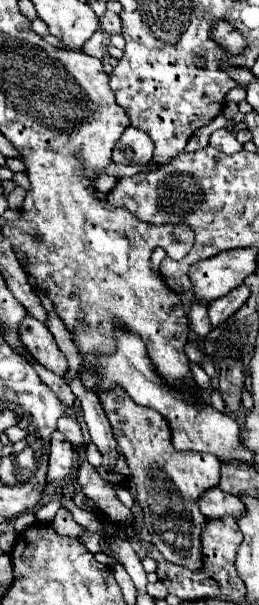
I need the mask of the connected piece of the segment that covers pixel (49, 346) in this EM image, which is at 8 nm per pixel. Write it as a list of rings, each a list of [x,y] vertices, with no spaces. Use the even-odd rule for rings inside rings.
[[[26,316],[20,322],[20,338],[24,342],[24,346],[28,348],[28,352],[40,362],[44,364],[48,370],[56,372],[56,374],[64,374],[68,370],[68,362],[66,356],[60,352],[60,348],[54,342],[54,336],[50,334],[50,330],[46,328],[46,324],[34,320],[32,316]]]

